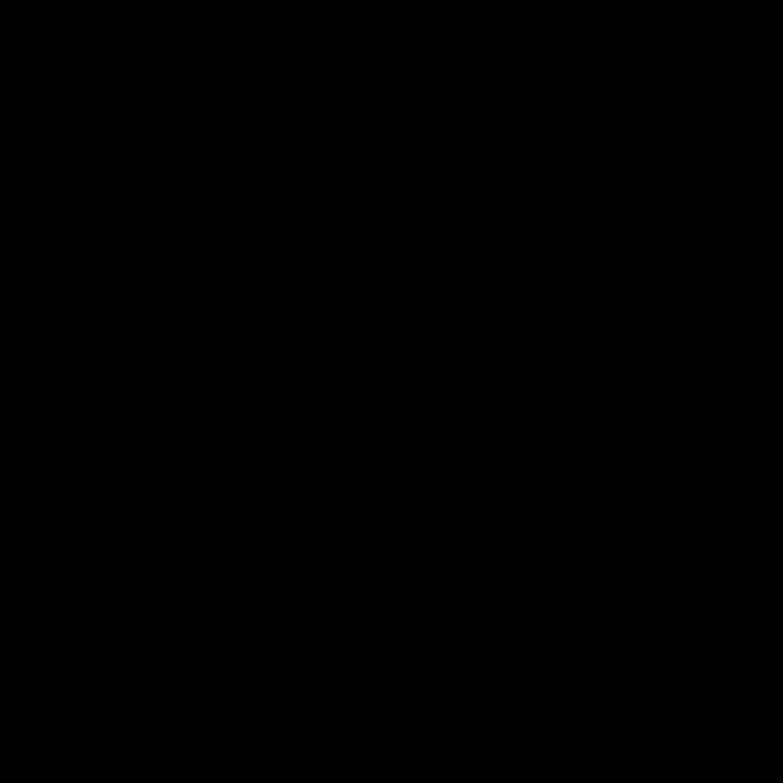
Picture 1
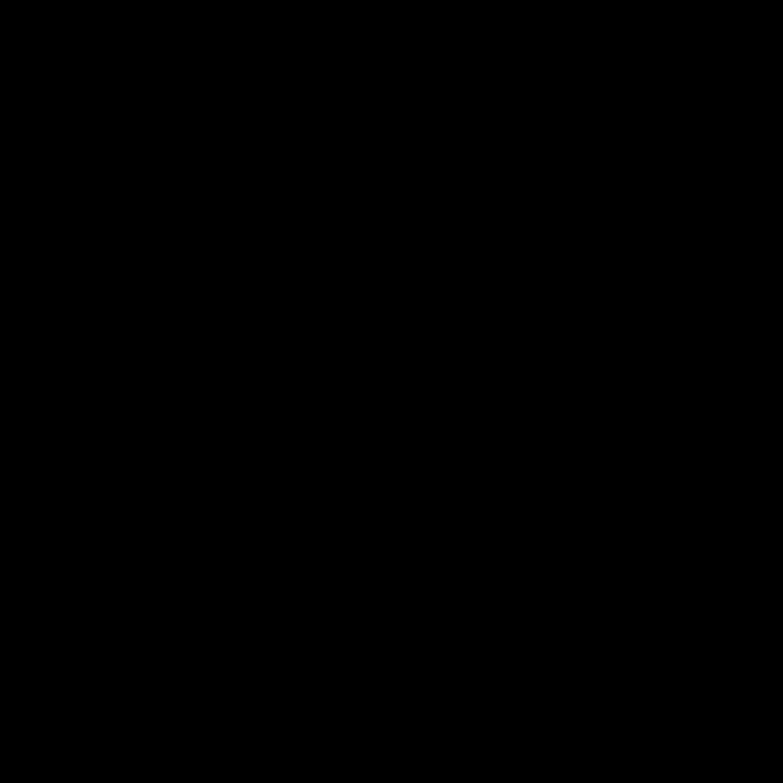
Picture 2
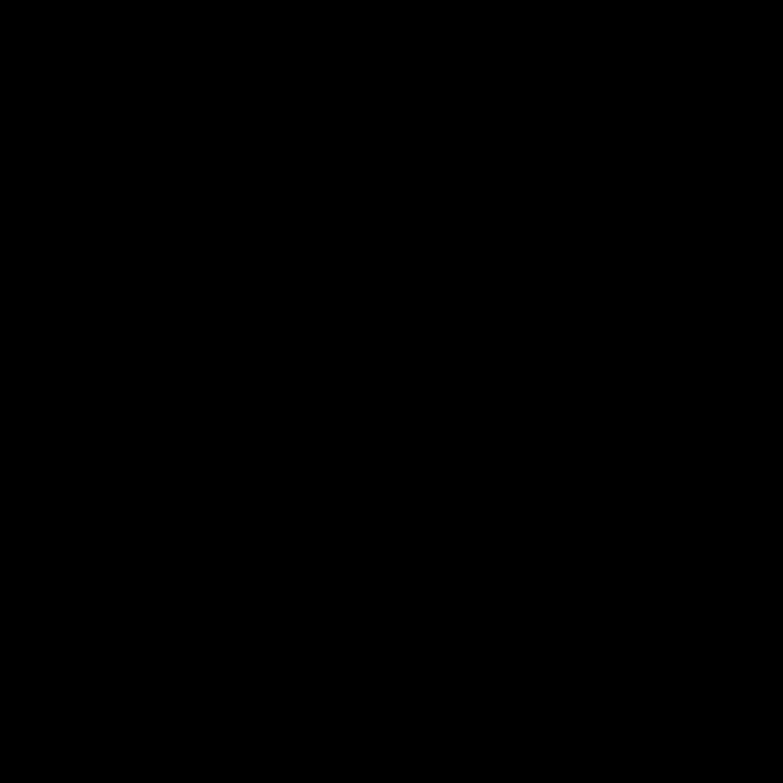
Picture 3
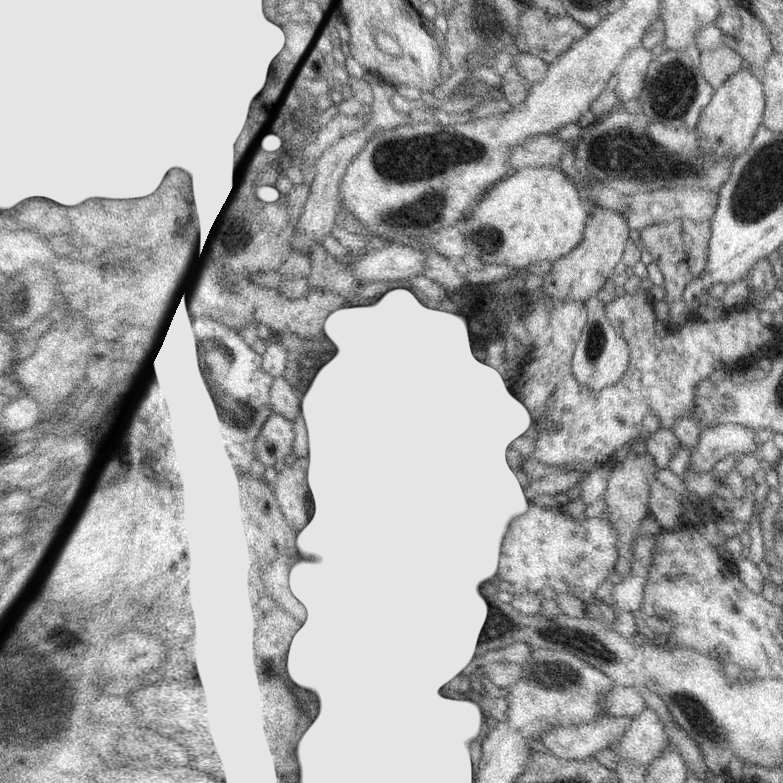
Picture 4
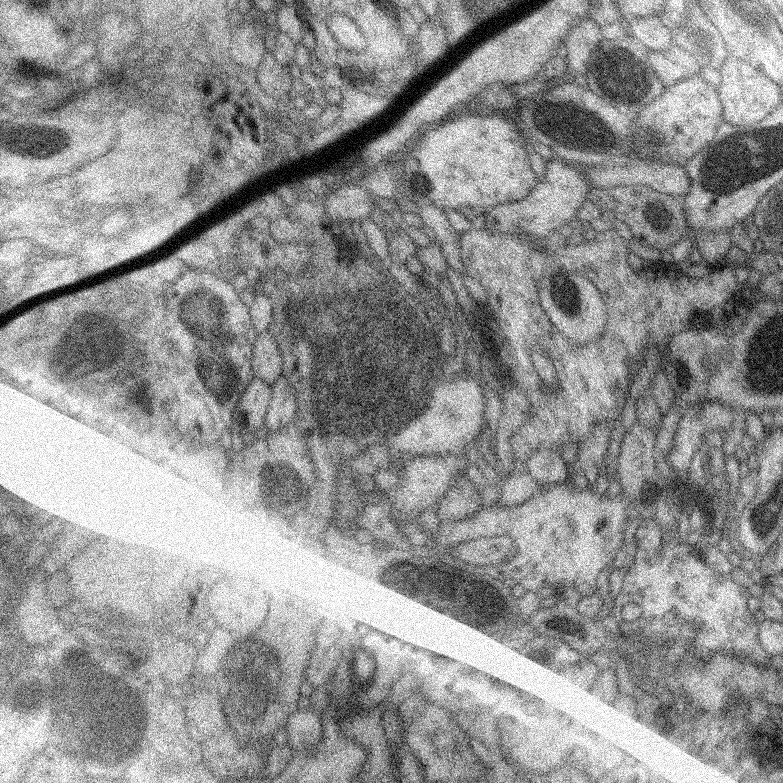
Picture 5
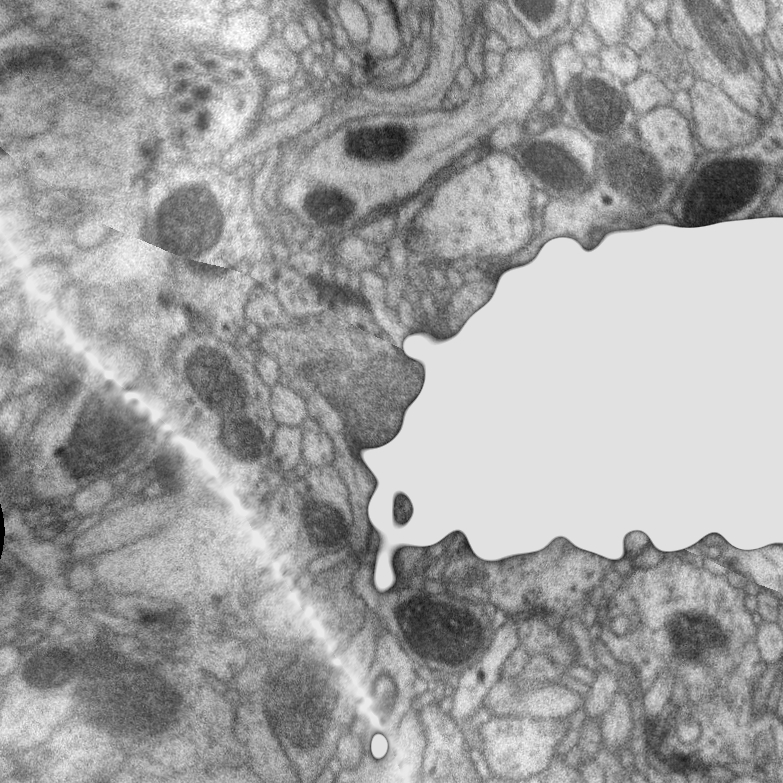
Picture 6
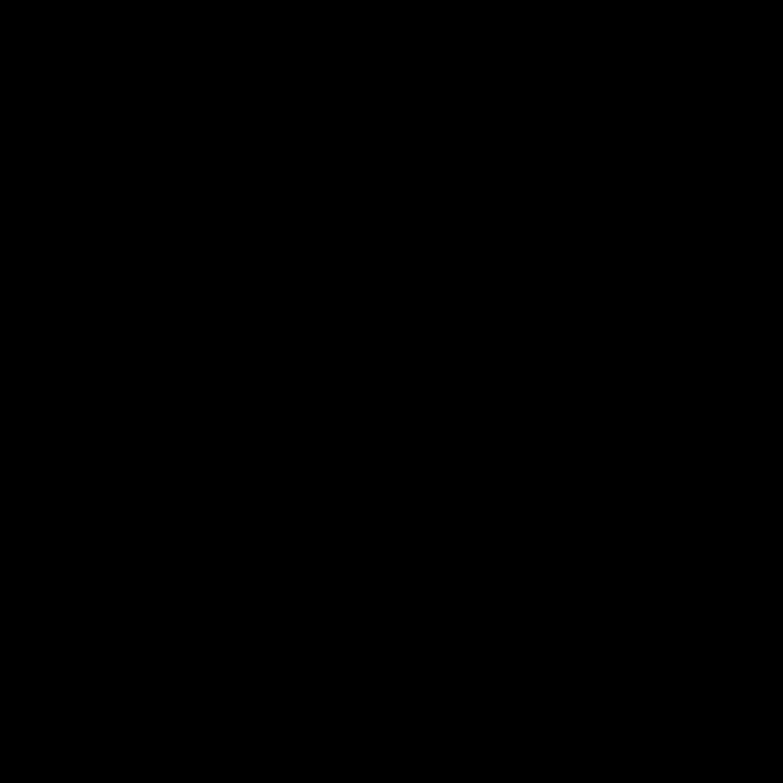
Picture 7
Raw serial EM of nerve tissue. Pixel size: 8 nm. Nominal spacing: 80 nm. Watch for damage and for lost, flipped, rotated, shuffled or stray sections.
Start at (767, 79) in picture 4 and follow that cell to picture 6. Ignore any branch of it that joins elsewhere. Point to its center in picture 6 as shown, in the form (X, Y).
(719, 123)

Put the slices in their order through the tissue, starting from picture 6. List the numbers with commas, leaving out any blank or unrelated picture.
6, 5, 4

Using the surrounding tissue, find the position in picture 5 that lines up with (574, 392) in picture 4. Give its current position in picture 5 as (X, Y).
(561, 345)

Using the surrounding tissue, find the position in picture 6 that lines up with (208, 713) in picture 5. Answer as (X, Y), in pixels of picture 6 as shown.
(262, 722)

